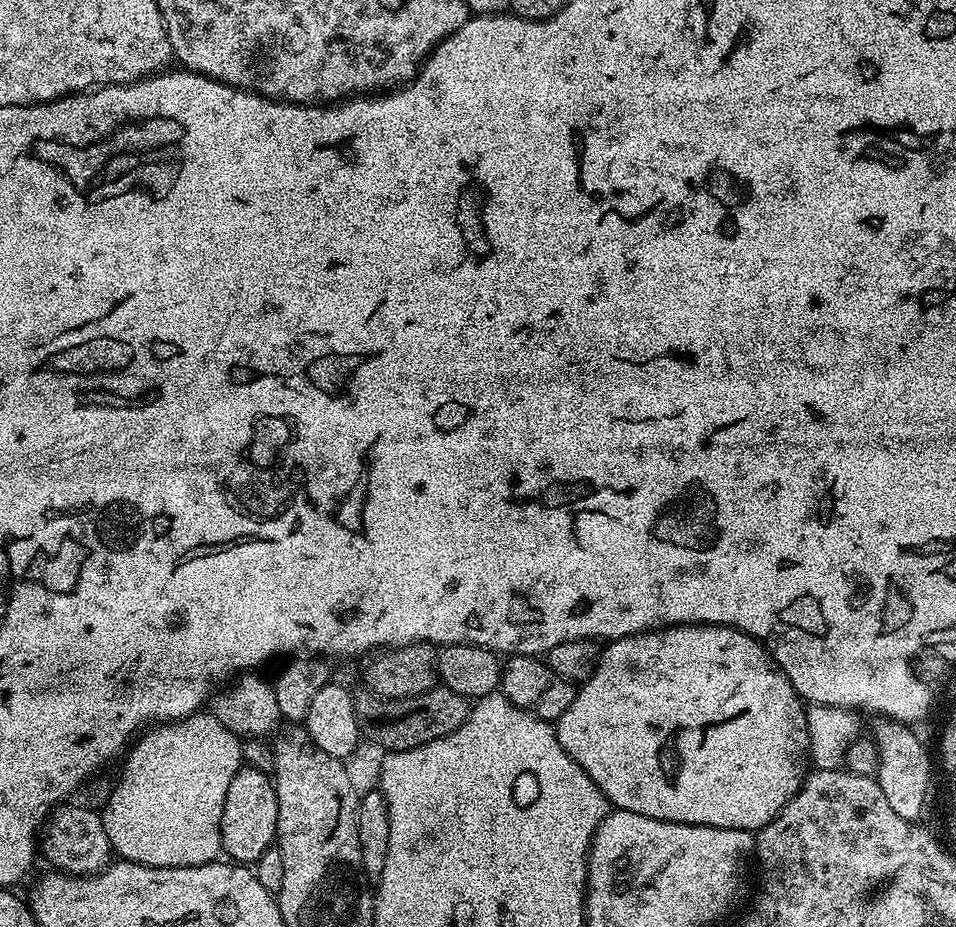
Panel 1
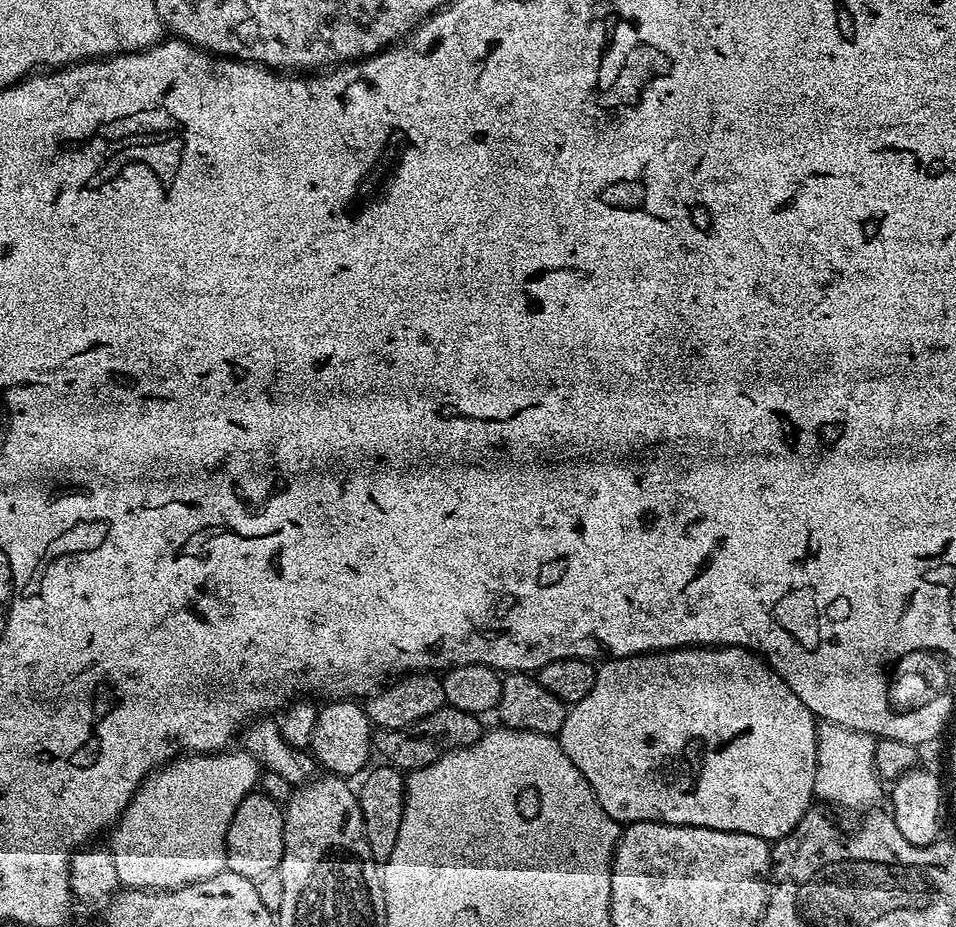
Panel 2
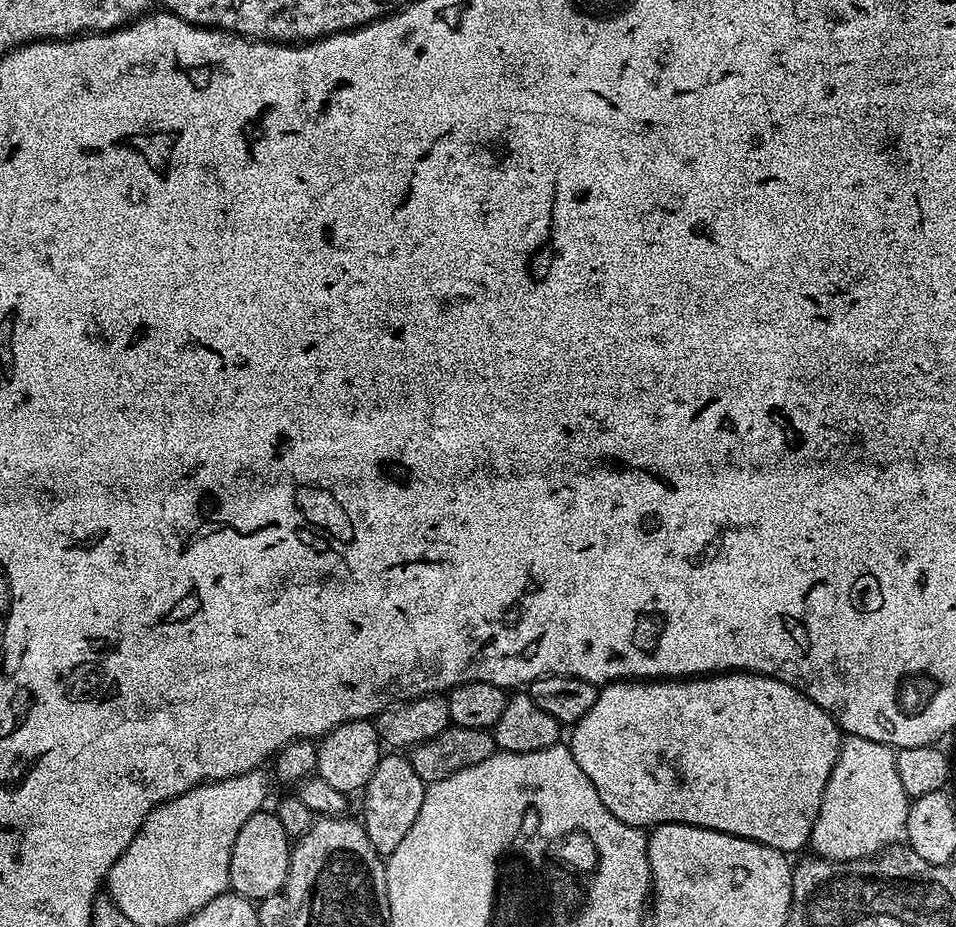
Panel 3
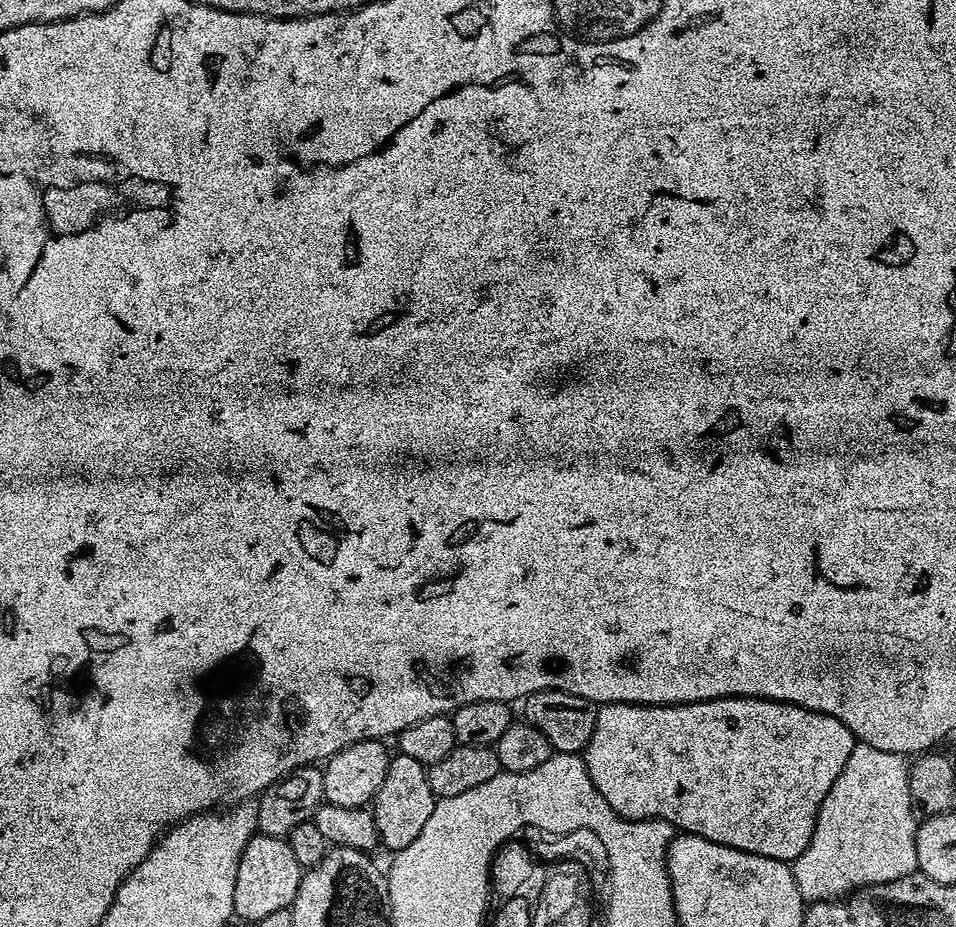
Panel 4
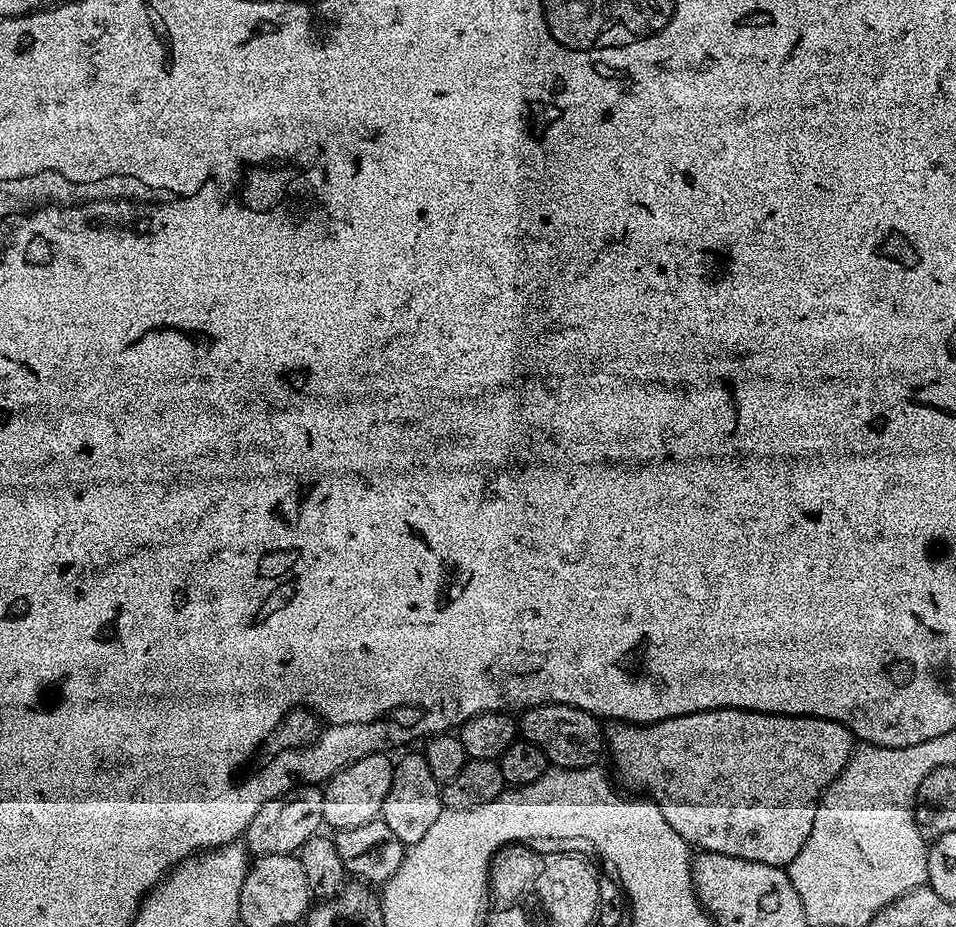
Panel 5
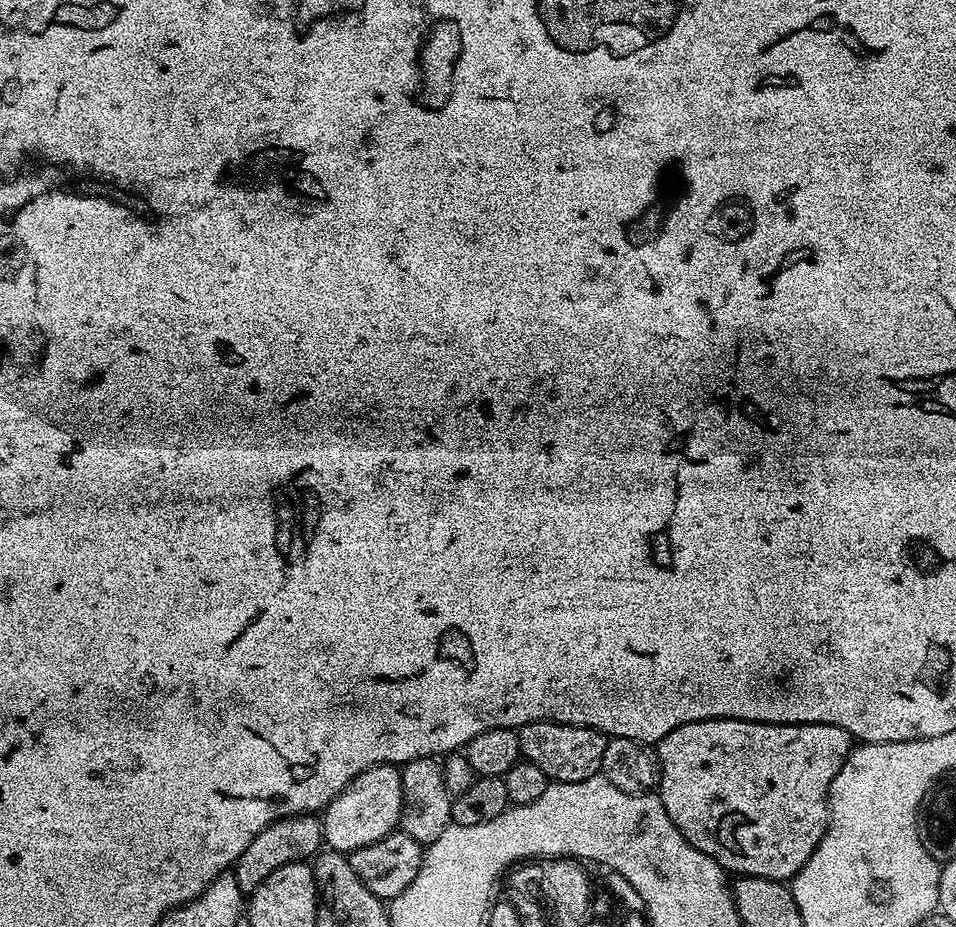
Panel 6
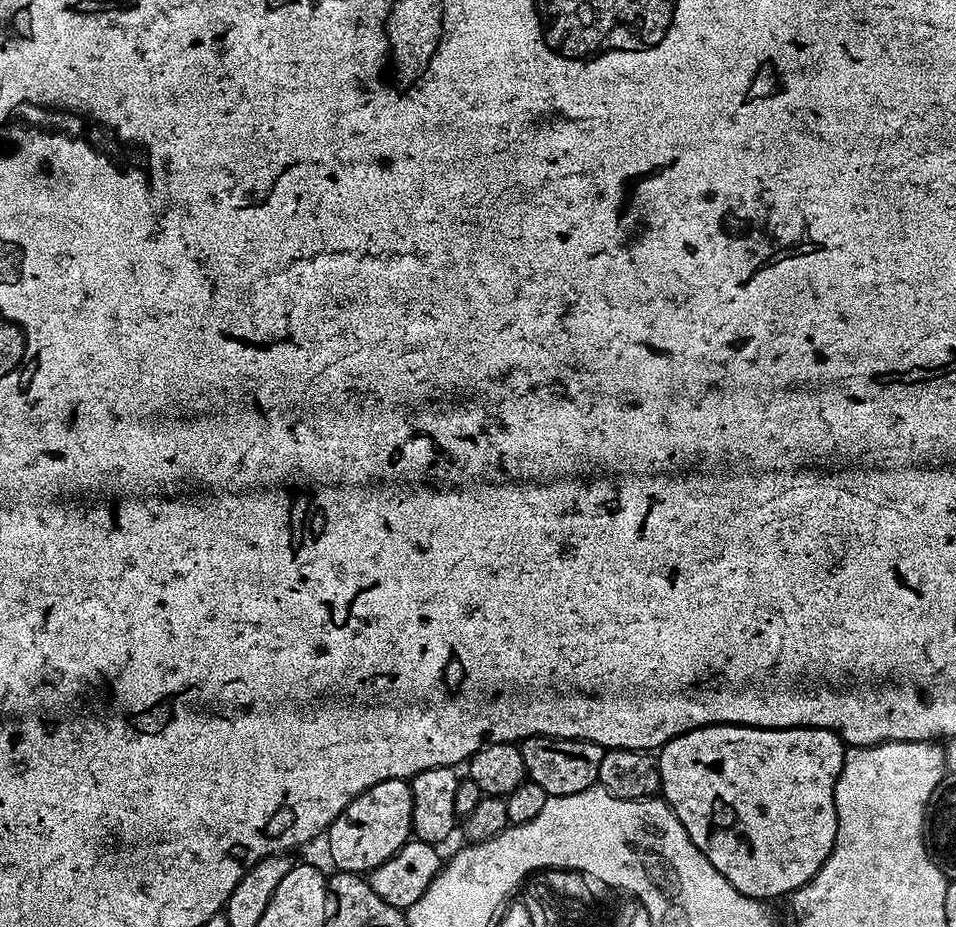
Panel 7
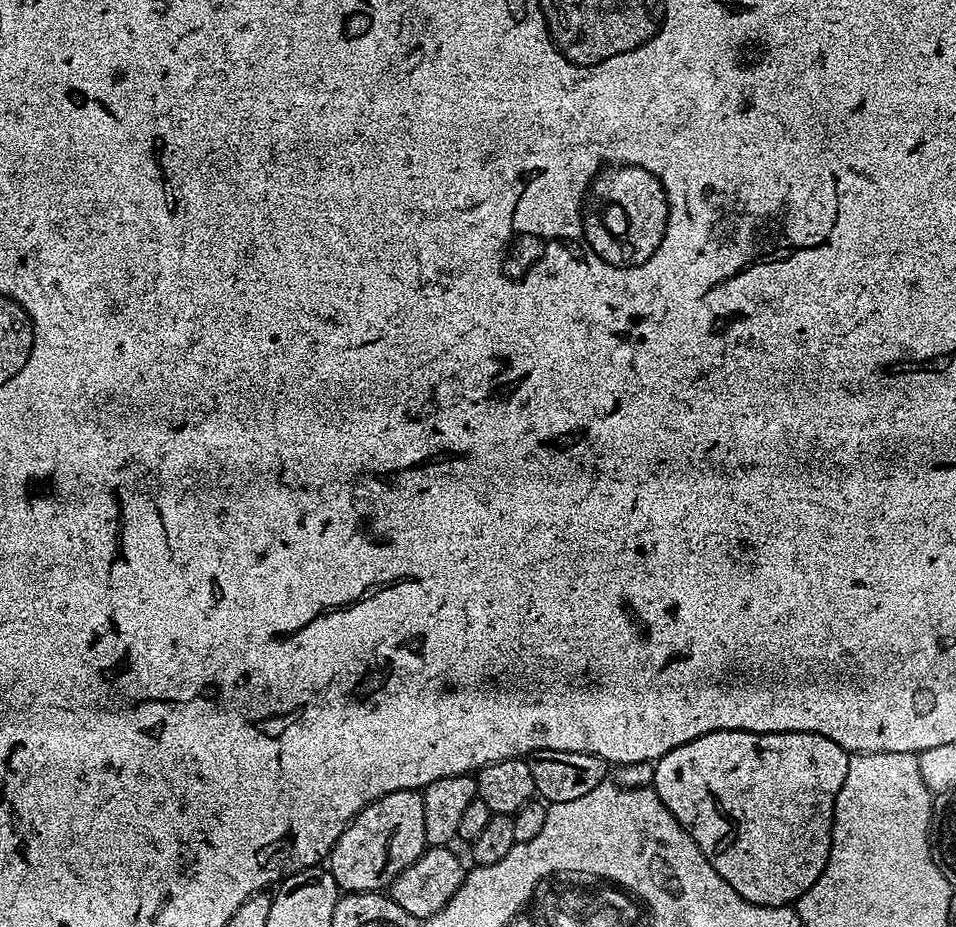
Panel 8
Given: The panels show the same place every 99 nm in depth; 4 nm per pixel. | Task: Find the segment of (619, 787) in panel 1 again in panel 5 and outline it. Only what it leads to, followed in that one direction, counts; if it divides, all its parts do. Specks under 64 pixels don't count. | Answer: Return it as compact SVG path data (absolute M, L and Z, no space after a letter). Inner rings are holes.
M719 708L709 712L695 712L678 718L666 718L653 724L626 724L616 722L606 732L606 752L612 755L612 764L620 775L619 783L625 789L637 788L637 793L654 801L658 810L666 817L666 822L682 834L682 838L693 849L700 852L726 854L730 858L742 858L750 862L762 862L766 866L784 868L806 846L806 838L810 838L810 829L814 826L814 810L818 810L820 795L842 774L846 762L854 751L854 737L844 724L833 720L823 720L817 716L775 716L769 712L747 712L741 708Z

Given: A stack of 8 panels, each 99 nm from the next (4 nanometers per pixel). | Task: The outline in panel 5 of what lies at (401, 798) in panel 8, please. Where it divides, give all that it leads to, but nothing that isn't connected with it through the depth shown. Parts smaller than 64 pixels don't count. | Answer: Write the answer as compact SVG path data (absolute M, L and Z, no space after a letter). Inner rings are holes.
M375 752L366 758L358 758L347 764L340 772L335 772L323 785L322 814L324 824L332 830L354 830L366 826L384 811L386 794L390 794L393 761L383 752Z

